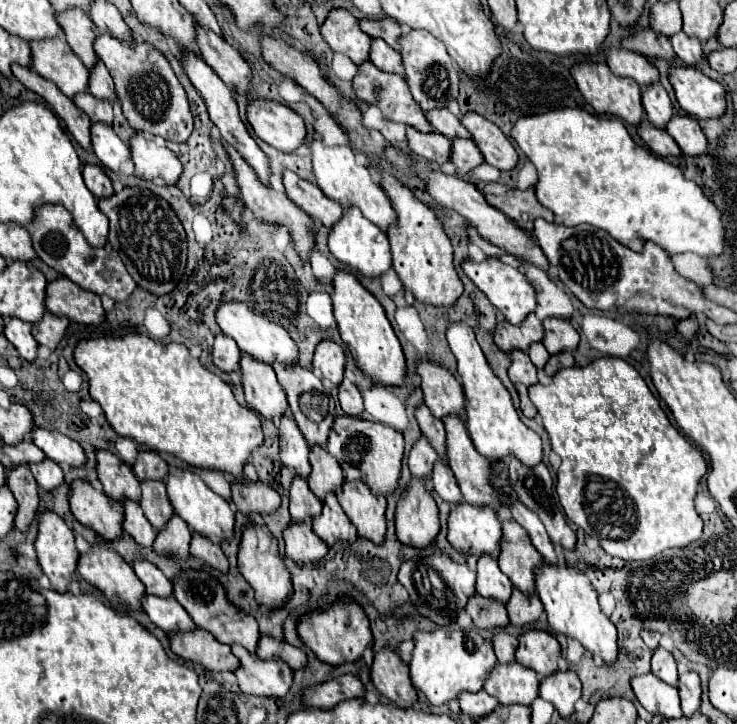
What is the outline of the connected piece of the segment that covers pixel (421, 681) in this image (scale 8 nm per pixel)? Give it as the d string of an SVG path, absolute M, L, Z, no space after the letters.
M437 628L431 632L417 630L413 634L413 642L415 648L411 652L411 662L409 662L411 682L435 706L457 700L457 696L463 690L479 692L489 672L497 666L497 658L491 648L491 642L485 640L477 630L469 630L469 632L463 630L449 632L445 628Z

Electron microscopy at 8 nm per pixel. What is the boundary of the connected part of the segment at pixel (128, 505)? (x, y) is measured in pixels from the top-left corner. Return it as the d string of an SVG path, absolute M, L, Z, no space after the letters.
M121 500L123 502L123 530L131 534L137 544L151 546L155 540L155 528L149 524L149 520L143 516L141 506L135 500Z

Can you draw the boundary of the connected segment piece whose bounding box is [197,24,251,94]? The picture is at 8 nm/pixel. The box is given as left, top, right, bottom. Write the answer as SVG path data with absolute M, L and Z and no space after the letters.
M197 24L197 50L199 50L201 58L219 74L219 78L229 88L237 88L237 92L241 92L241 94L247 94L251 90L251 80L247 78L251 68L245 62L245 58L233 46L229 46L221 36L215 36L215 32L209 32L209 28L199 28L199 24Z

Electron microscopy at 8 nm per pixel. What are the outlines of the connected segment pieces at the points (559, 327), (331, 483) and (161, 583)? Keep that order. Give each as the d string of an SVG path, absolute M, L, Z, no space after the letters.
M545 318L545 338L543 346L551 352L565 352L565 350L577 350L579 346L579 332L571 326L569 320L563 318Z
M311 446L309 460L311 460L311 474L307 482L309 488L315 492L315 496L323 500L327 492L339 492L343 484L343 472L337 460L329 456L325 446Z
M135 560L133 562L133 570L135 570L137 578L143 582L147 594L171 596L173 584L171 584L171 580L155 564L151 564L147 560Z

